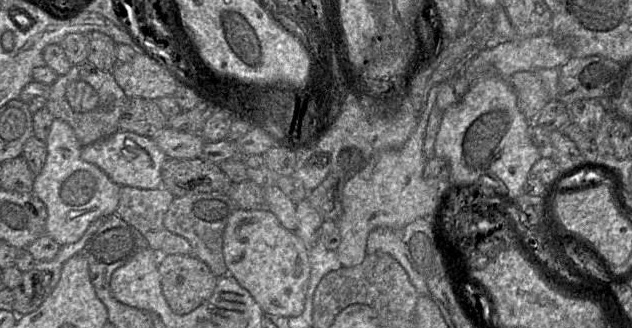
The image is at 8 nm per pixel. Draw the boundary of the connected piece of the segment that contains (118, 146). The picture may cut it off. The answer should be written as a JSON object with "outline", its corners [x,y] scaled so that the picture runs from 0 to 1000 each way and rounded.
{"outline":[[[187,396],[155,433],[130,445],[127,476],[133,491],[158,512],[188,567],[222,576],[245,576],[256,567],[256,509],[264,476],[248,445],[242,418]]]}

